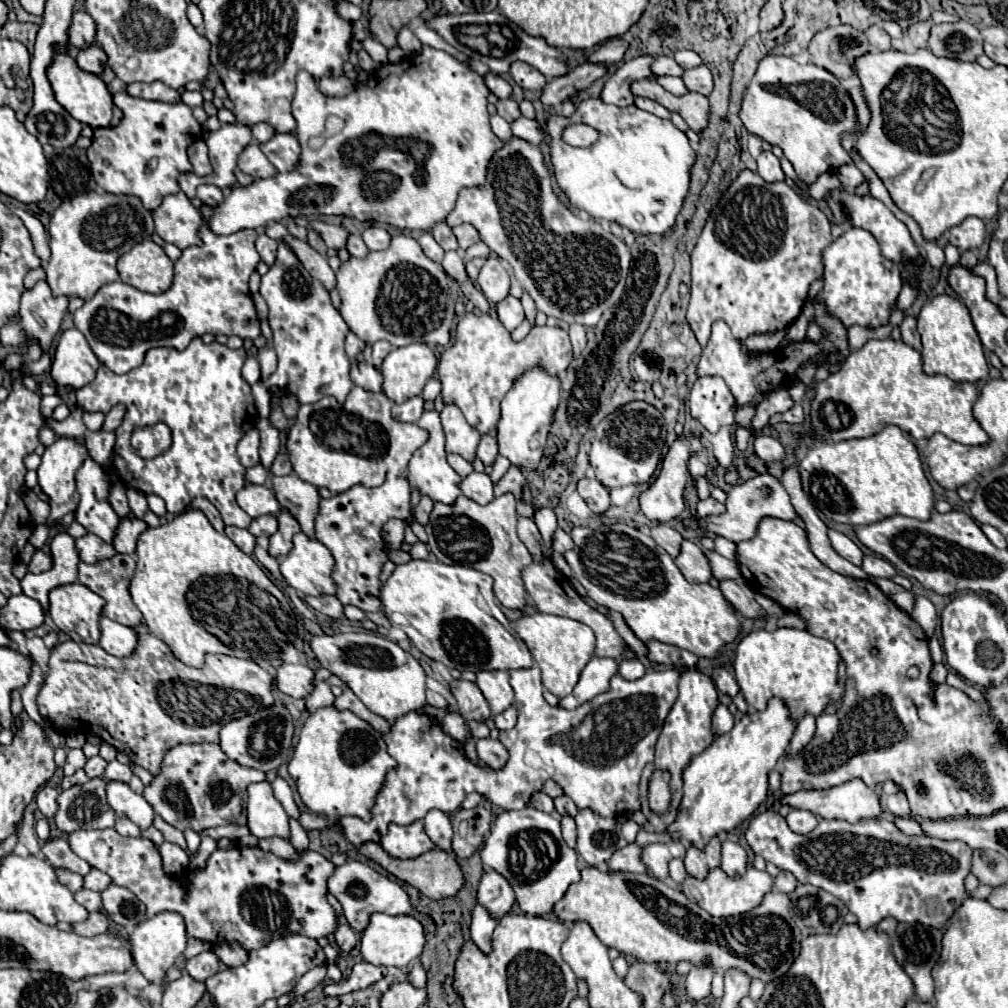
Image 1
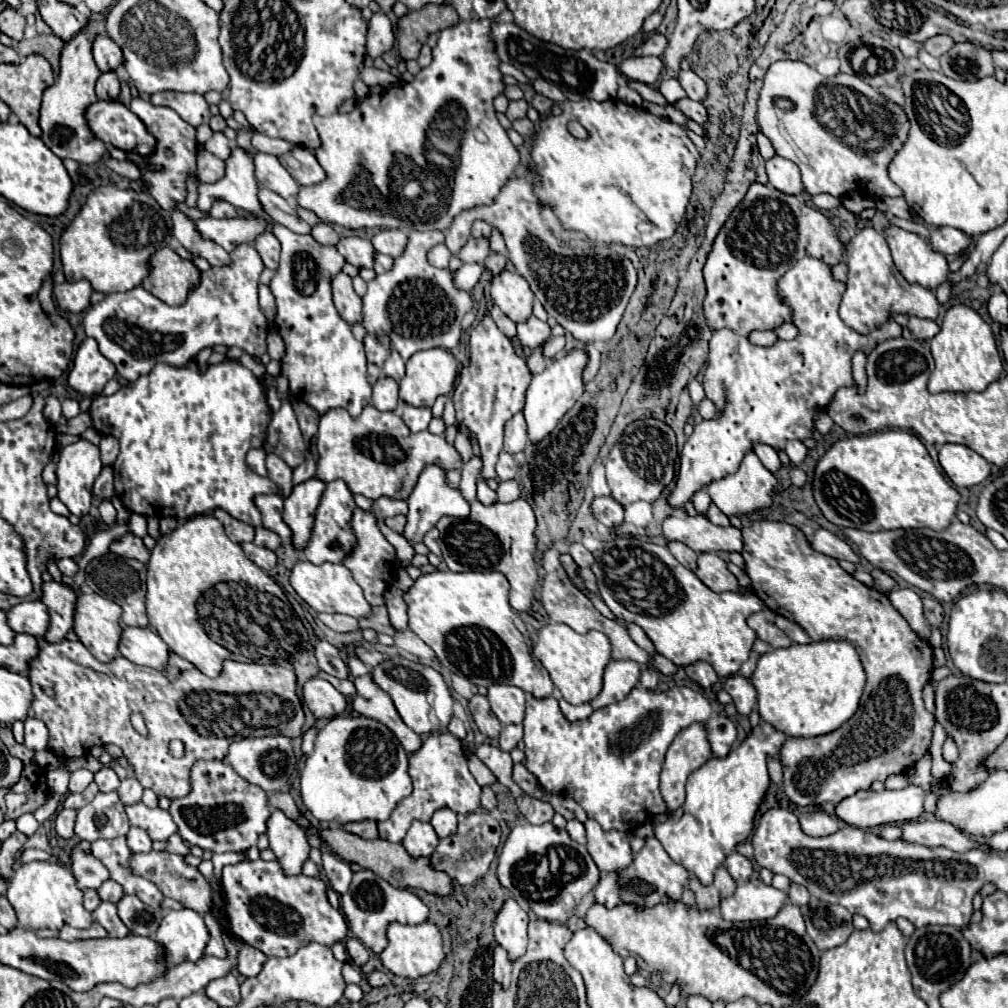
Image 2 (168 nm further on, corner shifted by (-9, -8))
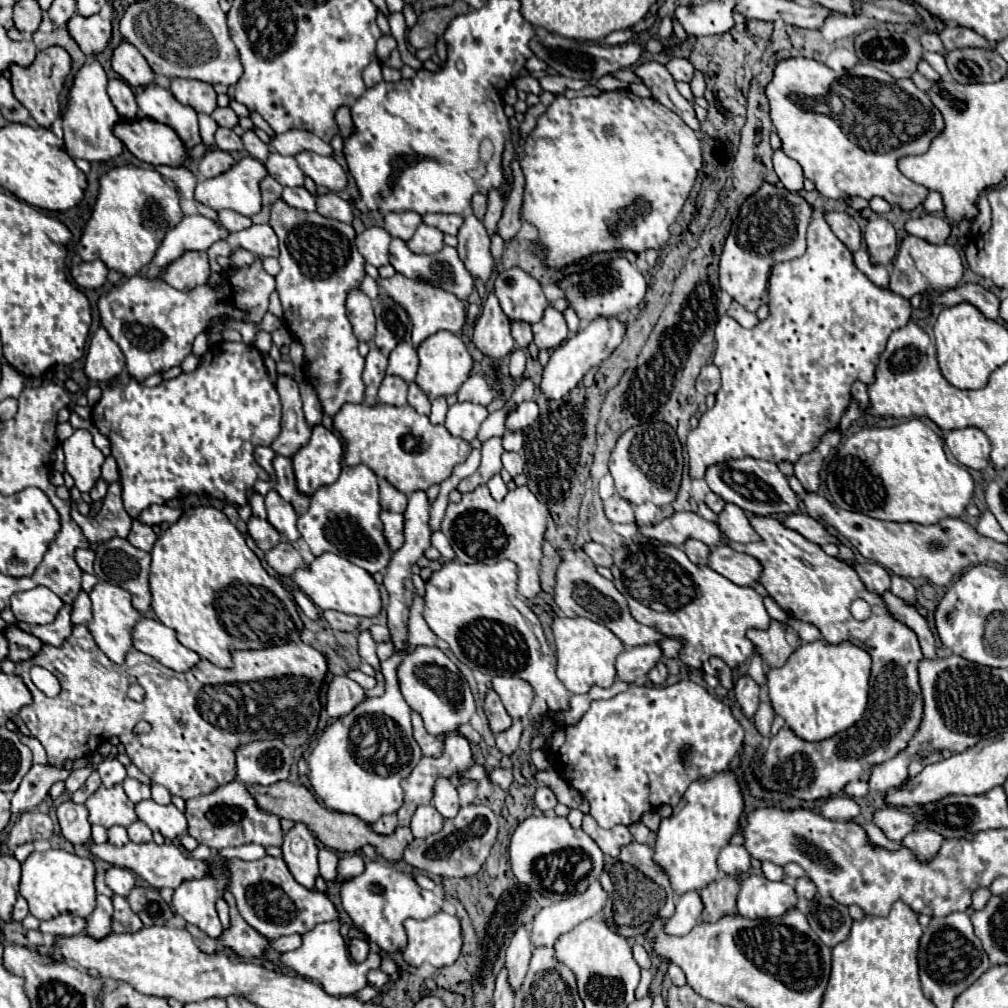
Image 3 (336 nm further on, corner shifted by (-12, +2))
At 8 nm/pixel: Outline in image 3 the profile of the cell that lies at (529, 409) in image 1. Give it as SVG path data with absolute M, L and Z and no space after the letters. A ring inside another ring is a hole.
M598 316L594 320L590 320L576 336L568 338L566 342L562 342L550 356L550 362L548 366L544 368L544 374L542 374L542 384L540 384L540 390L546 398L562 398L566 396L572 388L576 388L580 384L580 380L584 378L584 374L598 366L602 360L606 360L616 348L618 344L622 342L626 334L626 322L618 316L614 318L604 318L604 316Z

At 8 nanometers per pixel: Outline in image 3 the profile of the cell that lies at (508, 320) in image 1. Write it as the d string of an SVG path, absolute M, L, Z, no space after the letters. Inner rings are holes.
M548 306L542 322L536 322L532 326L532 332L534 332L534 342L538 348L554 350L556 346L560 346L562 340L568 338L568 324L562 312Z

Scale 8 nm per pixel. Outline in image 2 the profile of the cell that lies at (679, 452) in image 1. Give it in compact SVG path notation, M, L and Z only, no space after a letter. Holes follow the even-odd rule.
M811 256L801 258L779 280L779 290L791 304L793 324L801 332L795 340L777 340L775 346L761 348L729 328L715 332L709 340L709 366L703 376L703 388L707 398L719 404L721 418L701 420L687 438L679 458L677 484L667 498L671 508L683 508L711 480L735 472L753 442L783 448L787 440L809 438L813 412L827 406L837 388L853 384L853 354L857 350L871 352L879 342L901 336L901 326L895 320L867 336L851 330L837 314L845 284L833 280L831 268Z

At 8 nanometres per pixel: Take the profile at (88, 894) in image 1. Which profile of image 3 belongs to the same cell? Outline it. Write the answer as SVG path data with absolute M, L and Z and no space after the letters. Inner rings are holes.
M114 896L112 904L114 904L114 916L112 916L112 930L114 932L138 932L144 928L138 914L134 914L130 910L126 898Z

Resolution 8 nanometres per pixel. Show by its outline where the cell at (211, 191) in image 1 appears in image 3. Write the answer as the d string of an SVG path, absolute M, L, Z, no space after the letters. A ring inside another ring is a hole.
M220 210L218 212L220 216L220 224L228 230L228 232L240 232L240 230L246 230L252 226L250 218L238 214L238 212L232 212L232 210Z

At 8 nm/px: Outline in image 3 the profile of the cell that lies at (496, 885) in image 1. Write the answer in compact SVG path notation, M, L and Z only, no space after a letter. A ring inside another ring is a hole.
M522 926L516 930L508 952L506 952L506 968L508 968L508 982L512 992L518 992L518 988L524 982L524 976L528 972L532 956L532 942L530 942L530 926Z

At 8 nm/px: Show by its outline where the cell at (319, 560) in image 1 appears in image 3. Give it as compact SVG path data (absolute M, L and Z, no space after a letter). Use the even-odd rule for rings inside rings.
M322 554L314 558L310 570L296 570L292 580L306 596L310 596L310 600L320 610L338 610L344 614L370 618L376 616L382 608L378 584L374 582L374 578L366 570L354 566L352 562L346 562L346 558L336 554Z

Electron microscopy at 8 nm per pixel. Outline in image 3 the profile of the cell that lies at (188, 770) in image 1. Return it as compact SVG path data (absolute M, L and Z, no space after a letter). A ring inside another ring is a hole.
M230 782L228 786L222 786L212 794L190 798L186 802L186 818L188 834L212 850L220 850L226 846L242 846L250 842L260 844L264 848L268 846L280 848L284 840L280 818L258 810L258 806L254 806L254 798L246 794L246 786L240 782Z

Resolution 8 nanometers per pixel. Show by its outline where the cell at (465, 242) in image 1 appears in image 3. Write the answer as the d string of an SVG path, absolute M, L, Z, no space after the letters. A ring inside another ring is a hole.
M476 192L474 196L472 196L472 210L474 210L474 216L478 218L478 220L482 220L484 218L484 212L486 212L486 196L484 194L480 194L480 192Z

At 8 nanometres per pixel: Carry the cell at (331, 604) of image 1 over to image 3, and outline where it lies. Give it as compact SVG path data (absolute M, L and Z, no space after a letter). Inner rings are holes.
M326 610L322 614L326 618L326 622L330 624L332 630L340 630L340 632L354 632L360 626L360 618L358 616L348 616L342 612L334 612L334 610Z

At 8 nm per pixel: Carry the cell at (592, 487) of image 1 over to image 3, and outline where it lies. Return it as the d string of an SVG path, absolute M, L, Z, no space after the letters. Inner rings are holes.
M620 494L610 496L604 500L604 512L610 522L620 522L620 524L632 524L634 522L634 510L628 500L624 500Z

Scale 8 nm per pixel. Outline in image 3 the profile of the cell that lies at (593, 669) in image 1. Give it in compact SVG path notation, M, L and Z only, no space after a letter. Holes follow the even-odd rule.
M646 644L624 650L616 660L618 680L638 682L660 662L660 658L662 658L662 648L658 644Z

